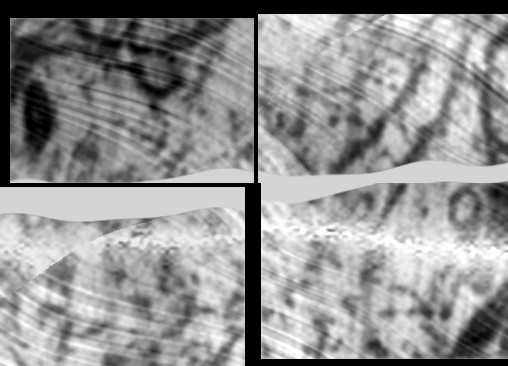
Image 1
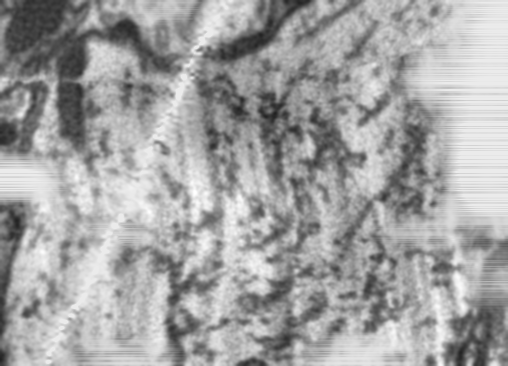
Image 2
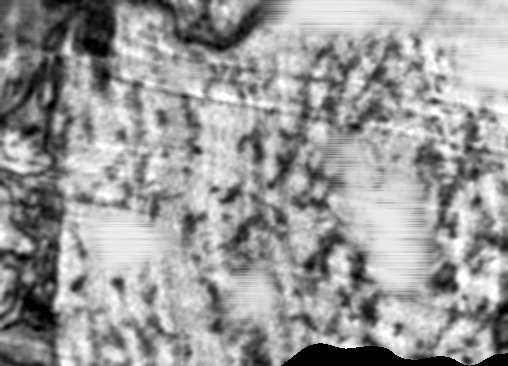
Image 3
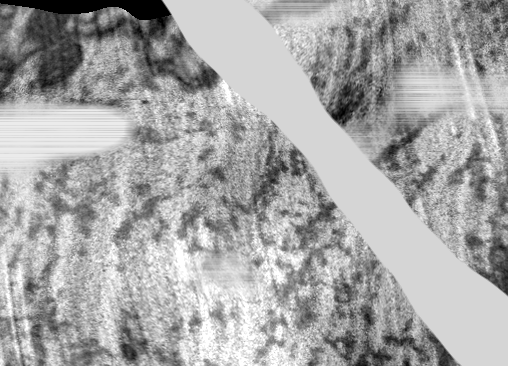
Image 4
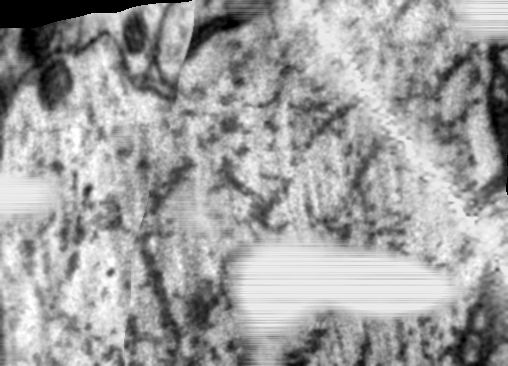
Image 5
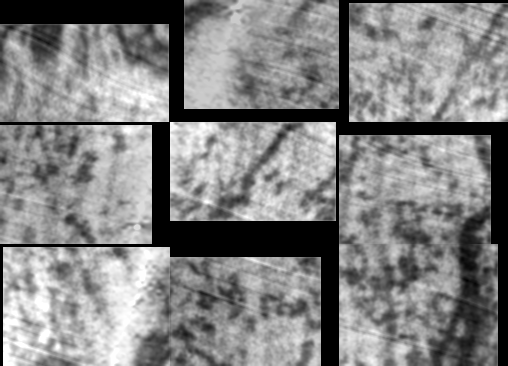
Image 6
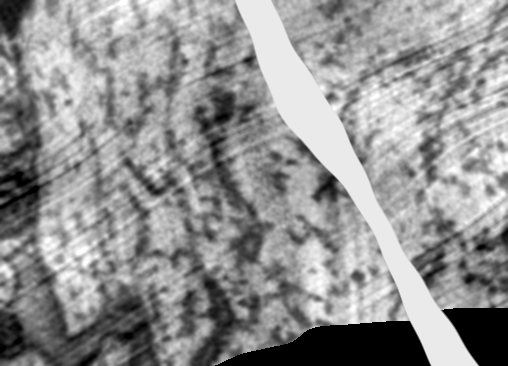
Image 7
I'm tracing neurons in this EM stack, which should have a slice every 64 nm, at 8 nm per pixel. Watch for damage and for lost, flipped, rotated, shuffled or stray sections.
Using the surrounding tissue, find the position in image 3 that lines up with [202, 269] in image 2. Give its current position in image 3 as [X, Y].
[227, 264]

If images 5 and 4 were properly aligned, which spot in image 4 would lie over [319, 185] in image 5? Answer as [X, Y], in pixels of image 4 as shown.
[299, 229]

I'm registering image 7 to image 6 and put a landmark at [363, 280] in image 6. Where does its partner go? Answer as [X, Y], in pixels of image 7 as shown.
[472, 243]

